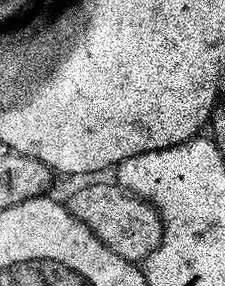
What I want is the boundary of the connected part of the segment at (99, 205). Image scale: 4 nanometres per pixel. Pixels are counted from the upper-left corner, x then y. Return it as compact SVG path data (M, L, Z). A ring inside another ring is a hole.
M123 187L102 188L88 196L76 196L70 200L70 211L83 224L90 226L104 244L127 260L147 261L164 246L164 220L158 209Z

